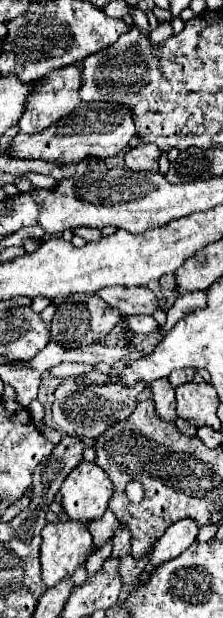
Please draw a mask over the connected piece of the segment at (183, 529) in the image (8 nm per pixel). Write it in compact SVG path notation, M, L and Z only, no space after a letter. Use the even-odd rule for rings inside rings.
M185 518L181 522L175 522L173 526L169 526L169 530L165 530L165 534L157 540L157 546L151 552L149 564L145 566L145 570L141 572L141 582L147 582L151 578L151 574L165 562L177 558L181 552L185 552L197 536L199 528L191 518Z

